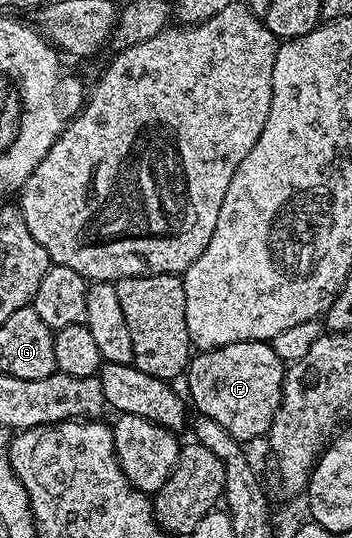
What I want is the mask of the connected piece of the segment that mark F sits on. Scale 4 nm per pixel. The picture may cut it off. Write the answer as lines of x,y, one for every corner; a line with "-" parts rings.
270,342
234,343
218,347
212,351
199,351
187,364
185,380
186,394
191,394
190,402
195,402
194,410
209,417
227,429
247,445
250,439
259,439
268,434
273,425
273,417
281,405
285,364
271,347

